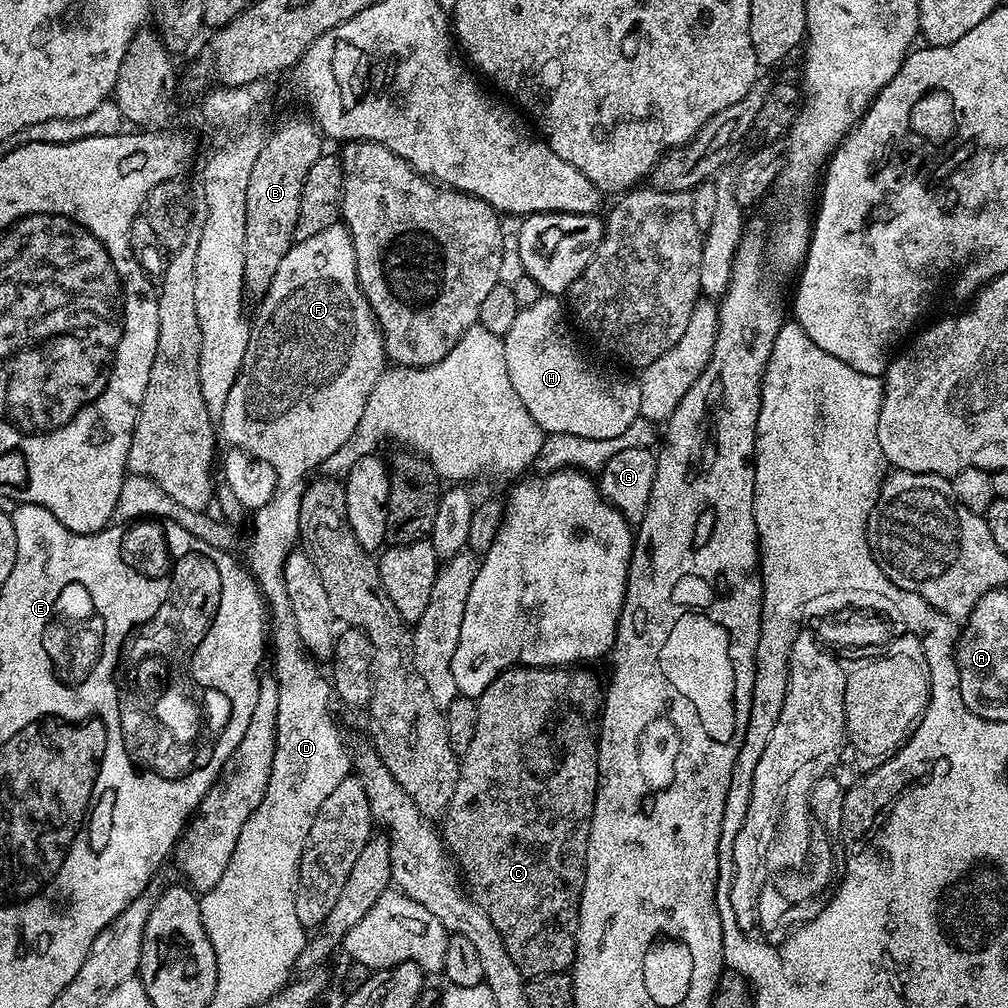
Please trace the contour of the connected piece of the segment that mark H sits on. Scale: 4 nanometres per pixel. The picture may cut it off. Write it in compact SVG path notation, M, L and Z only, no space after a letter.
M544 294L533 305L519 309L514 324L502 339L506 350L506 370L522 406L545 433L577 435L578 438L615 438L641 417L640 386L635 379L623 380L603 372L588 361L576 336L564 325L566 308L561 297Z

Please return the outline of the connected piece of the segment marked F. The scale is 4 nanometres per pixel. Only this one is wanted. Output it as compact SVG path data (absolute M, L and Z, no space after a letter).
M337 222L322 234L314 234L314 238L293 243L259 304L256 320L254 316L248 330L246 358L226 400L218 432L271 461L282 474L284 488L294 488L307 472L315 468L317 471L356 432L370 390L374 390L386 367L384 337L360 289L354 242L343 223Z

